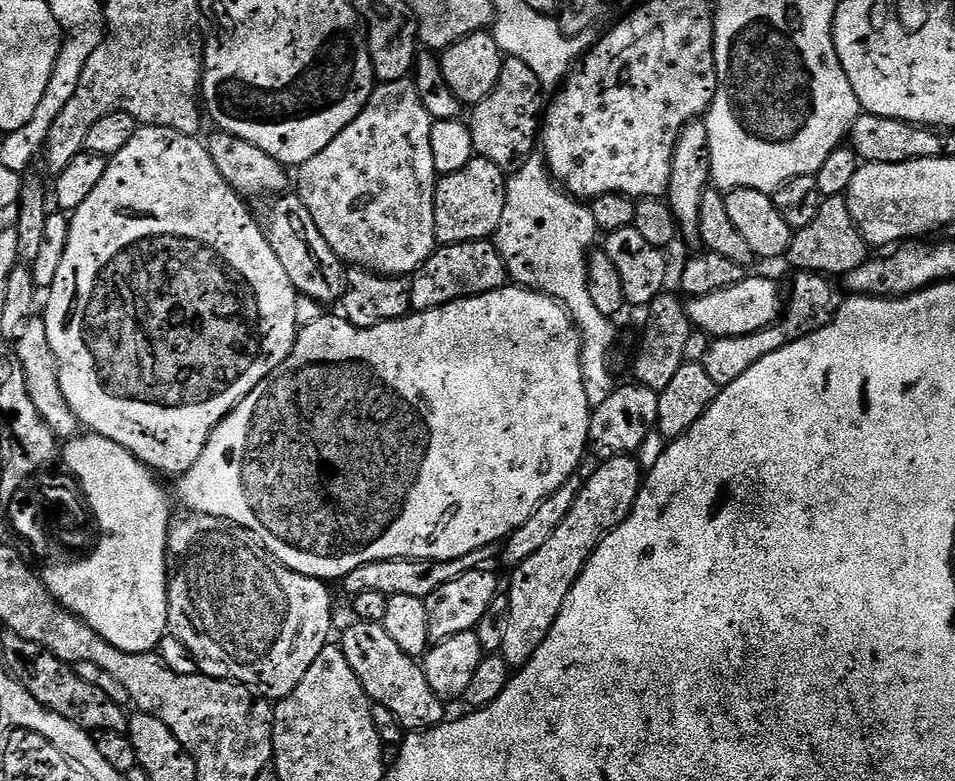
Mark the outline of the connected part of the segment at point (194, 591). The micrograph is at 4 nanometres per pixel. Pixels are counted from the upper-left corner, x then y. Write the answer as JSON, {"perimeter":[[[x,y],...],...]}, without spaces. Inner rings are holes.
{"perimeter":[[[192,514],[187,518],[177,519],[168,534],[168,559],[174,562],[168,578],[168,632],[194,654],[203,675],[246,684],[269,702],[285,700],[306,678],[314,658],[330,643],[331,587],[325,581],[290,570],[242,526],[213,516]]]}

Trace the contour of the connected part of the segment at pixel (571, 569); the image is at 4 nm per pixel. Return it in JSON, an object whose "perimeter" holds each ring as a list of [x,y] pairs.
{"perimeter":[[[612,456],[592,472],[588,481],[580,484],[580,493],[562,518],[558,530],[526,562],[512,573],[512,589],[506,592],[508,615],[502,629],[502,655],[509,669],[525,668],[534,658],[538,646],[554,626],[574,582],[582,574],[586,562],[604,538],[628,520],[642,487],[642,468],[632,456]]]}

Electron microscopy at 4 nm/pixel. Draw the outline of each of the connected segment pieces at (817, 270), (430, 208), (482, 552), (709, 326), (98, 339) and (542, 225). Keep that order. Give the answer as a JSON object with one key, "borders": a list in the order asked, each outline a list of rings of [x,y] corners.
{"borders":[[[[826,196],[818,214],[811,220],[810,226],[802,226],[792,233],[792,241],[786,253],[789,260],[800,274],[819,274],[825,278],[843,278],[848,273],[858,270],[870,259],[870,245],[865,240],[844,196]]],[[[411,79],[389,84],[377,83],[358,118],[354,118],[354,122],[350,122],[350,126],[346,126],[346,130],[342,130],[342,134],[338,134],[338,138],[334,138],[334,142],[330,142],[330,146],[322,150],[322,154],[310,158],[310,162],[299,165],[300,177],[297,180],[295,177],[295,191],[306,206],[306,210],[310,210],[310,218],[314,218],[314,226],[318,226],[322,238],[326,238],[330,250],[334,250],[336,257],[345,265],[364,268],[367,272],[376,272],[379,276],[408,278],[413,272],[417,272],[436,251],[438,241],[434,230],[434,198],[438,173],[434,166],[434,150],[430,150],[430,130],[433,123],[432,115],[428,113],[426,106],[422,106],[422,98],[418,98],[418,90]]],[[[491,547],[480,548],[476,552],[466,554],[457,560],[383,560],[370,562],[366,566],[358,566],[349,576],[344,577],[342,587],[349,592],[349,597],[366,594],[367,591],[377,591],[386,597],[398,594],[410,594],[426,598],[438,590],[438,586],[446,586],[446,582],[454,582],[454,578],[462,578],[462,574],[473,572],[475,568],[487,565],[491,558]]],[[[748,274],[742,282],[726,290],[689,299],[686,307],[689,320],[709,338],[749,336],[761,332],[763,328],[771,328],[781,319],[780,288],[774,281],[767,280],[764,276]]],[[[137,127],[134,138],[130,138],[130,142],[126,142],[126,146],[122,146],[122,150],[118,150],[118,154],[114,154],[109,159],[106,166],[106,174],[102,174],[102,182],[98,182],[98,187],[90,193],[90,198],[86,198],[86,202],[82,202],[82,206],[78,206],[75,212],[71,213],[70,238],[66,238],[66,254],[62,254],[62,262],[58,266],[58,274],[54,278],[51,288],[47,289],[46,292],[48,305],[42,311],[42,317],[46,326],[46,334],[50,338],[50,350],[54,350],[54,358],[58,362],[58,378],[62,386],[62,394],[66,394],[66,402],[70,406],[70,410],[74,410],[77,421],[83,427],[85,424],[88,427],[85,429],[89,433],[101,436],[102,438],[110,438],[110,442],[118,442],[118,446],[122,446],[127,452],[134,454],[140,461],[148,465],[149,468],[160,474],[163,474],[163,472],[183,474],[190,471],[194,466],[194,462],[198,462],[198,458],[202,454],[202,450],[206,446],[206,442],[210,438],[212,431],[258,385],[263,384],[265,380],[275,373],[276,369],[283,364],[284,359],[292,353],[292,348],[296,345],[298,335],[298,325],[295,318],[295,304],[298,297],[296,287],[290,282],[290,277],[286,275],[286,269],[282,266],[282,262],[278,262],[278,254],[274,254],[265,229],[261,225],[260,228],[256,225],[256,220],[252,217],[251,210],[244,204],[247,204],[245,197],[239,196],[226,182],[226,178],[222,178],[218,166],[214,166],[214,162],[210,158],[207,147],[197,137],[178,134],[178,130],[170,130],[169,128]]],[[[540,154],[529,156],[522,167],[507,177],[506,183],[508,197],[500,228],[494,237],[496,249],[506,262],[509,277],[519,287],[530,288],[533,292],[540,292],[543,296],[549,296],[563,304],[580,334],[580,361],[588,403],[595,406],[606,402],[606,398],[610,398],[612,391],[618,387],[618,380],[612,377],[612,347],[616,344],[616,328],[612,325],[615,323],[604,316],[598,306],[594,306],[594,298],[588,289],[588,257],[593,247],[591,244],[598,239],[591,207],[558,187],[548,171],[543,155]]]]}

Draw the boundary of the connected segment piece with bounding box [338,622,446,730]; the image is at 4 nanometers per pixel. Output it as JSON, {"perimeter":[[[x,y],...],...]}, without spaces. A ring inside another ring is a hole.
{"perimeter":[[[353,623],[345,630],[344,637],[338,640],[338,647],[346,654],[350,670],[354,670],[358,682],[362,682],[373,705],[380,707],[381,704],[390,715],[397,716],[408,730],[436,728],[445,723],[445,701],[430,690],[423,667],[395,644],[394,638],[386,634],[383,623]]]}

